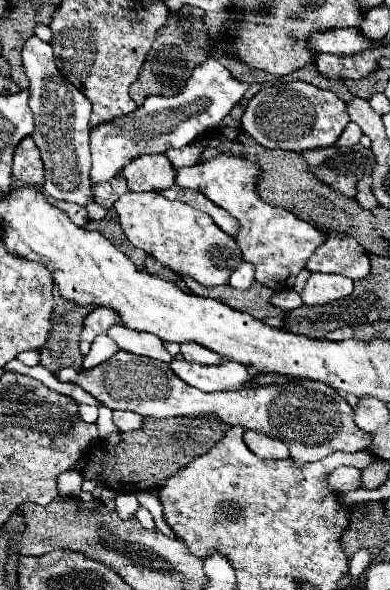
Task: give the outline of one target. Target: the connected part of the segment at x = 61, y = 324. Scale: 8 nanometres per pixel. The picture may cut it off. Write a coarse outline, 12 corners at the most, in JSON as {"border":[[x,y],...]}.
{"border":[[61,300],[55,306],[51,330],[39,350],[41,366],[83,368],[79,332],[91,308]]}

